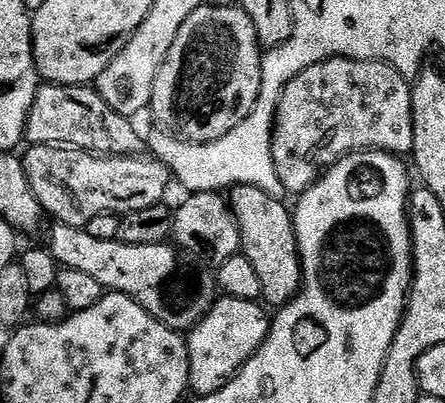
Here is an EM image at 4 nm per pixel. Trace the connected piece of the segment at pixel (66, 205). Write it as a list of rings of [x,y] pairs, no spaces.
[[[36,144],[25,149],[22,165],[28,174],[28,182],[32,182],[32,194],[40,202],[43,213],[60,224],[85,229],[92,218],[100,218],[111,214],[129,214],[159,207],[172,185],[172,173],[165,159],[153,160],[147,154],[137,156],[103,156],[93,152],[83,152],[81,148],[68,148],[53,144]]]

